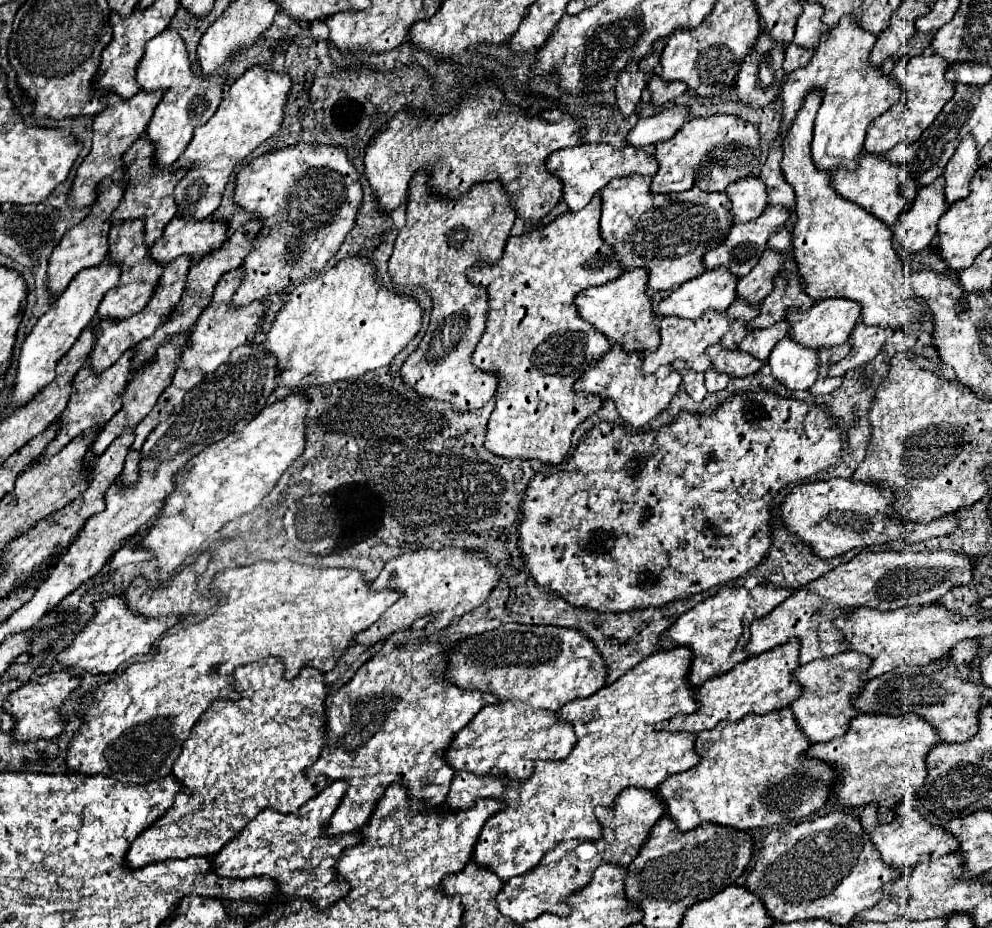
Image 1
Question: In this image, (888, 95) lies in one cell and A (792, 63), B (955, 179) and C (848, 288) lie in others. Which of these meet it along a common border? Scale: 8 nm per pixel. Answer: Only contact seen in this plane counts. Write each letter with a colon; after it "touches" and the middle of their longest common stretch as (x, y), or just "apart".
A: touches (804, 65)
B: apart
C: touches (810, 144)

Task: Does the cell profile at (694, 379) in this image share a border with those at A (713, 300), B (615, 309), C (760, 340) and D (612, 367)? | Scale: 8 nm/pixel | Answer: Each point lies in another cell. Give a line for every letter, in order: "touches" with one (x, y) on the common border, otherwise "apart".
A: apart
B: apart
C: apart
D: touches (681, 380)

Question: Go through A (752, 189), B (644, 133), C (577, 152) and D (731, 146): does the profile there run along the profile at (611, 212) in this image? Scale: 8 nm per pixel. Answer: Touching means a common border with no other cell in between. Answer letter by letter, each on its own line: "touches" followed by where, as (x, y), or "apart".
A: touches (731, 205)
B: apart
C: touches (624, 177)
D: touches (682, 191)

